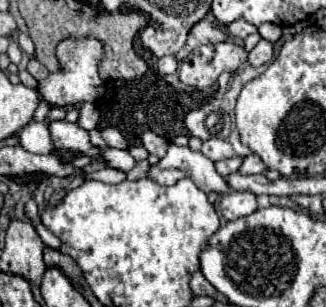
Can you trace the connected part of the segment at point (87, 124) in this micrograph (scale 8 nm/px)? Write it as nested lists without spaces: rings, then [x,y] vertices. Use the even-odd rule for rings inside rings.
[[[83,103],[83,105],[79,107],[79,121],[77,121],[77,125],[79,125],[79,127],[85,127],[87,131],[91,131],[91,129],[95,129],[97,121],[99,121],[99,111],[97,111],[97,107],[95,107],[93,103]]]

